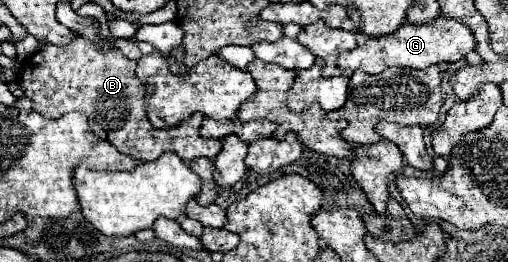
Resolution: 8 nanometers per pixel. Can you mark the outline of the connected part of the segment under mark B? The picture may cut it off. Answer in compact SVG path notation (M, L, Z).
M81 35L65 47L45 45L29 55L21 65L17 81L25 95L33 99L33 111L47 119L57 119L69 111L85 113L99 139L111 141L121 153L139 161L155 161L167 151L177 153L183 161L197 157L215 159L223 149L219 139L199 137L201 123L205 121L203 113L193 113L193 117L169 131L153 129L145 115L145 85L135 77L135 61L129 61L119 49L99 53Z

